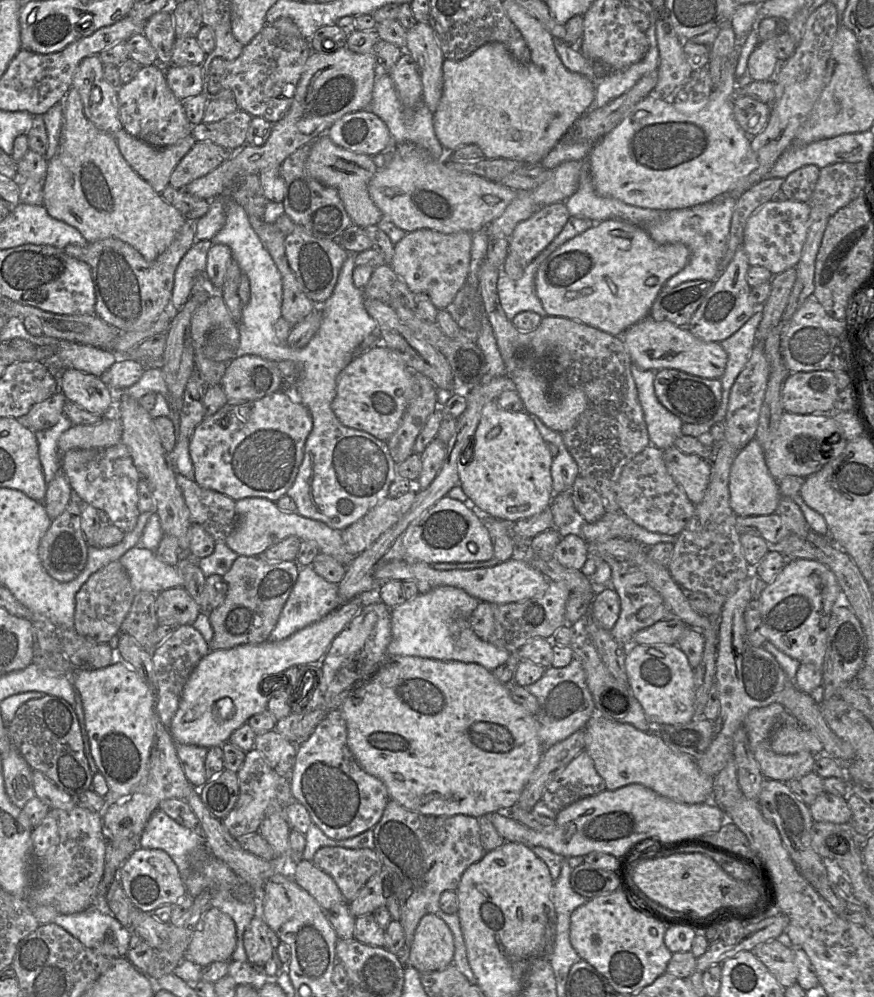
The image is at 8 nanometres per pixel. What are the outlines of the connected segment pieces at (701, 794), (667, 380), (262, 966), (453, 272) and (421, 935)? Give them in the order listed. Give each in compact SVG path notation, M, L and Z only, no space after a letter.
M596 713L586 723L585 732L585 750L592 758L607 790L614 791L630 784L640 784L679 803L691 805L711 801L714 778L704 774L696 760L689 755L668 746L657 733L645 733L631 724L619 723Z
M661 369L656 372L654 392L659 402L683 423L707 422L716 413L722 398L720 379L705 379L676 369Z
M260 913L246 928L243 942L248 962L261 974L261 979L274 978L284 969L278 955L281 940Z
M431 229L407 233L394 244L390 267L416 294L427 294L434 306L446 309L465 285L471 262L473 235L469 232L444 234Z
M426 914L415 931L409 949L408 965L414 966L419 972L443 970L453 963L454 952L454 937L447 923L437 914Z

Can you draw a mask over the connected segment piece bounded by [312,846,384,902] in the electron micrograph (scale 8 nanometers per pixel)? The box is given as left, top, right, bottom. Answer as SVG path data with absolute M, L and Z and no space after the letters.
M337 846L320 848L312 862L334 879L348 902L384 866L375 849Z

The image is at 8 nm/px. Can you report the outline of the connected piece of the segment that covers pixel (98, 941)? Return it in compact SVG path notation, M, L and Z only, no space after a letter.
M91 906L79 913L59 914L51 923L61 926L87 948L113 958L126 955L134 933L99 906Z

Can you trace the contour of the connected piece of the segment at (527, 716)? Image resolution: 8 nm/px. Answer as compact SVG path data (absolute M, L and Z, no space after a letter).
M388 654L371 675L355 682L350 689L346 690L351 690L354 697L345 700L339 710L347 724L347 740L350 750L367 773L377 777L385 784L391 799L414 812L436 816L463 814L480 818L494 812L510 810L518 802L527 781L544 753L538 734L539 724L535 715L512 698L507 684L501 683L491 671L476 663Z

